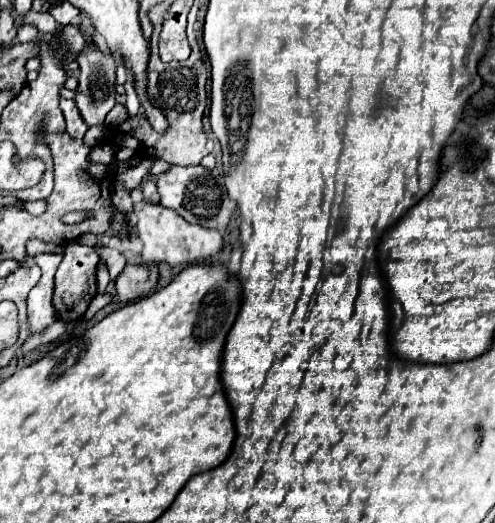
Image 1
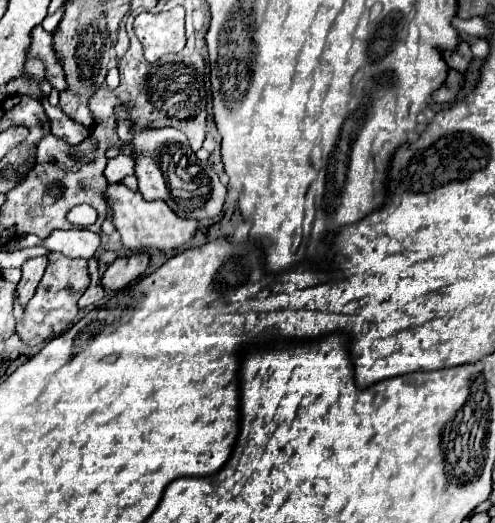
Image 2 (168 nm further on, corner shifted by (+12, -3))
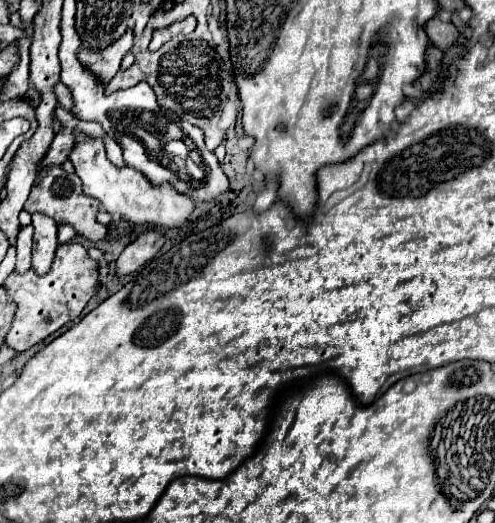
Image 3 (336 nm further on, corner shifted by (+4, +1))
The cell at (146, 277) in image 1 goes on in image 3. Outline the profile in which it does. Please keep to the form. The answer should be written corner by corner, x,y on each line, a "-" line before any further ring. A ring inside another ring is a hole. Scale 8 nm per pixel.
150,230
150,232
140,234
134,242
130,242
124,248
124,252
120,254
120,258
116,260
118,276
132,274
142,264
146,264
148,260
152,260
154,254
162,248
162,244
164,244
164,236
158,230

